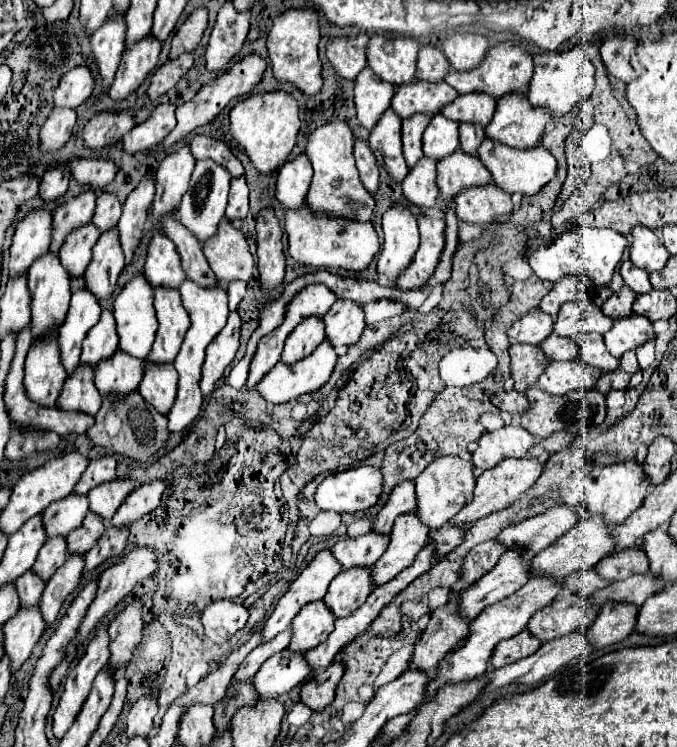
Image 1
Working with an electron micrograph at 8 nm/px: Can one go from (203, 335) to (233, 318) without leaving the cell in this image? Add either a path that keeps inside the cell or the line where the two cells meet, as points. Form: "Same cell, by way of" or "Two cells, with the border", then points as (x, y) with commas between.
Two cells, with the border (204, 397), (200, 388), (200, 382), (205, 351), (208, 344), (214, 341), (214, 338), (226, 325), (229, 311)

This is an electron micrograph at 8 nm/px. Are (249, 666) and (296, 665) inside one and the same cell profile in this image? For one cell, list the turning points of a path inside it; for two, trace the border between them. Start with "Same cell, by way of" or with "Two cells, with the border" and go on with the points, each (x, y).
Two cells, with the border (252, 680), (255, 673), (258, 672), (268, 658), (281, 652), (283, 649), (288, 649)

